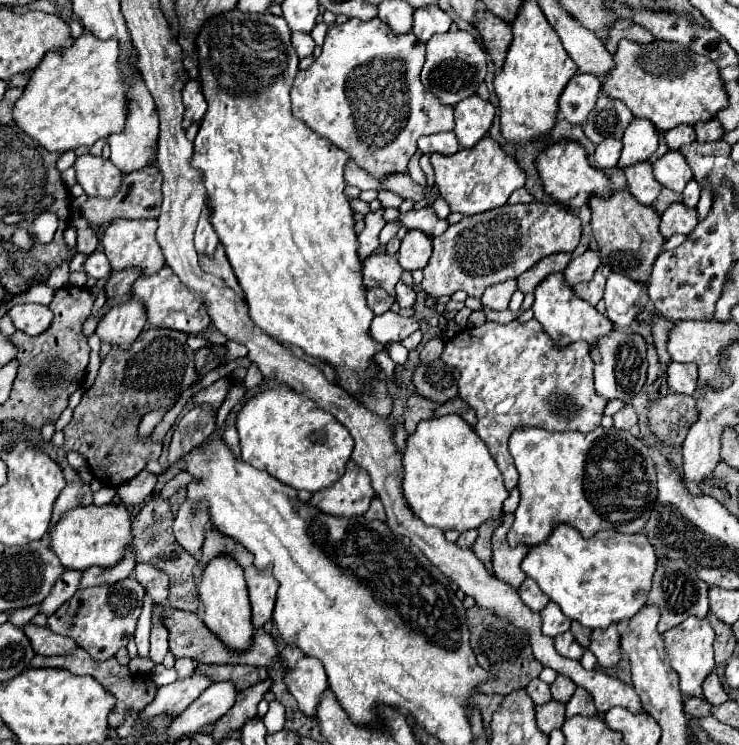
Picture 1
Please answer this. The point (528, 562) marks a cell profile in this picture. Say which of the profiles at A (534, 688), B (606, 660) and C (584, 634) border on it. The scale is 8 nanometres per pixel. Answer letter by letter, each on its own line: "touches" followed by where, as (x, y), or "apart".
A: apart
B: touches (604, 628)
C: touches (582, 624)

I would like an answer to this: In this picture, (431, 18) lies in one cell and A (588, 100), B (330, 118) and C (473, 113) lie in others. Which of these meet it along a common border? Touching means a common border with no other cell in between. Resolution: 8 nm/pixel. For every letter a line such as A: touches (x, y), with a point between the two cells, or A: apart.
A: apart
B: touches (417, 37)
C: apart

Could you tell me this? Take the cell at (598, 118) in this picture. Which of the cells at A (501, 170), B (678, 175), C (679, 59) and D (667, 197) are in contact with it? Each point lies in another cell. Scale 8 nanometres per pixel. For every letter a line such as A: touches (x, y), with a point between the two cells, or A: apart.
A: apart
B: apart
C: touches (619, 100)
D: apart

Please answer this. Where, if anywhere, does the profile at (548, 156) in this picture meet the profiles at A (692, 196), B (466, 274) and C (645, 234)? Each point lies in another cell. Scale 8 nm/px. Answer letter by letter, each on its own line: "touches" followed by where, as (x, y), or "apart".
A: apart
B: touches (565, 206)
C: touches (599, 195)

